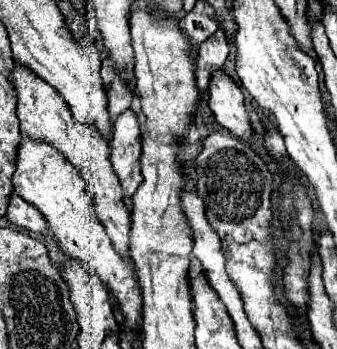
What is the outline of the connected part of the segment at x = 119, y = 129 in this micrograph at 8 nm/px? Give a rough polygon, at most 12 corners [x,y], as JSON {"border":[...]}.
{"border":[[128,108],[114,122],[110,160],[126,204],[142,182],[140,118]]}

